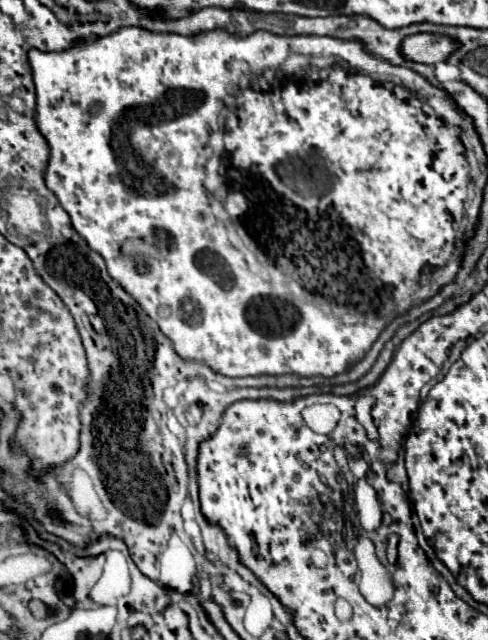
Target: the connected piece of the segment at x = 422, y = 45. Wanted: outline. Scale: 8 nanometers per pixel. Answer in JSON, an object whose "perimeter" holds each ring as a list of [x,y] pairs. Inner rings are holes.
{"perimeter":[[[420,33],[420,35],[410,35],[402,41],[400,53],[408,61],[416,63],[440,63],[446,61],[446,57],[456,49],[456,41],[450,37],[442,35],[430,35],[430,33]]]}

